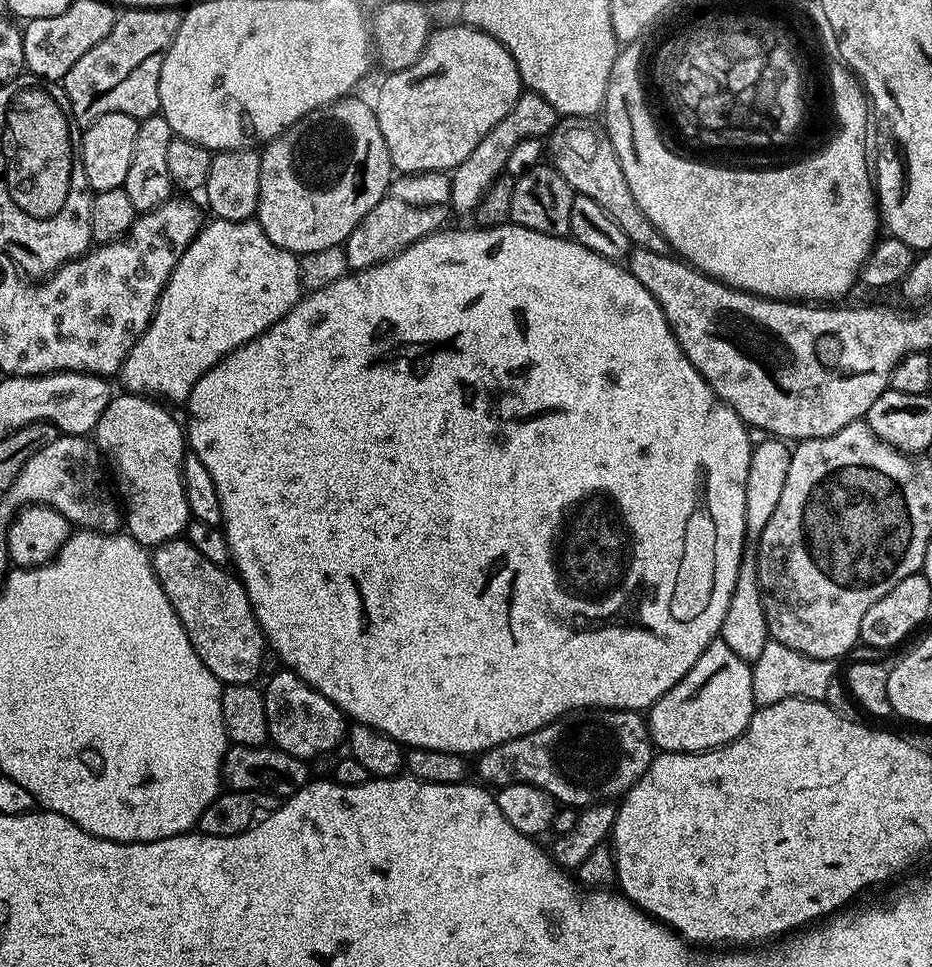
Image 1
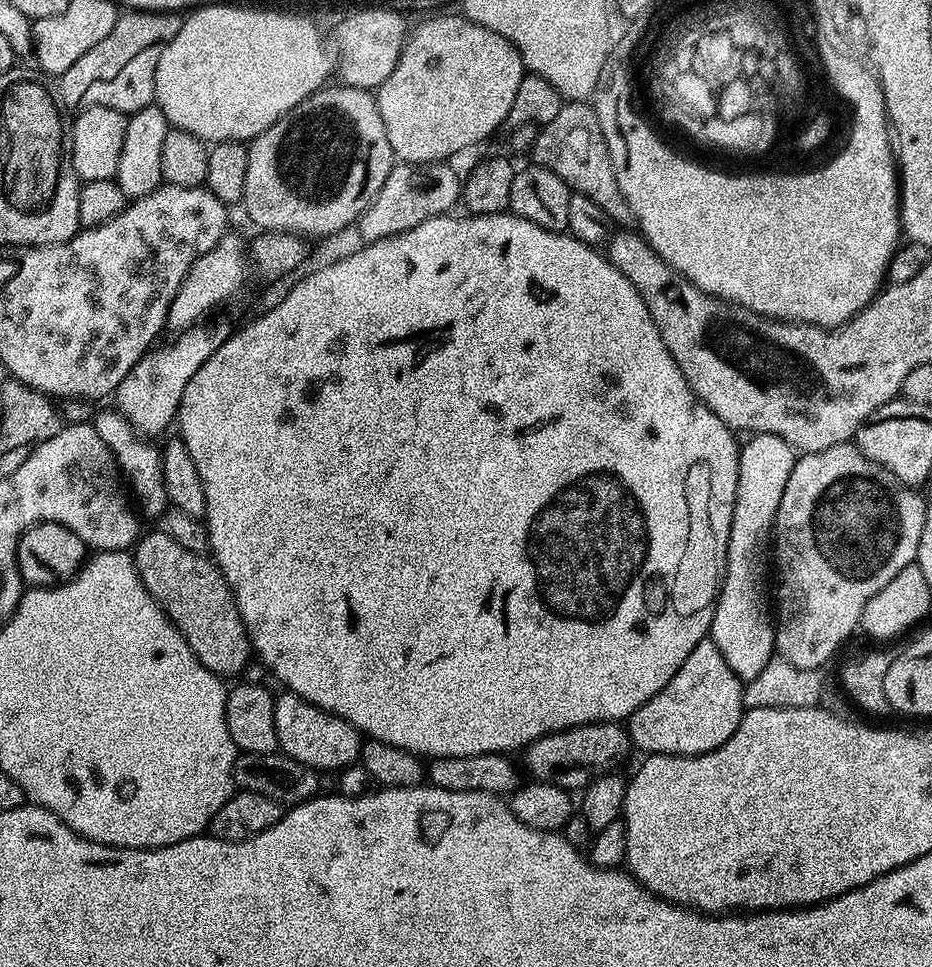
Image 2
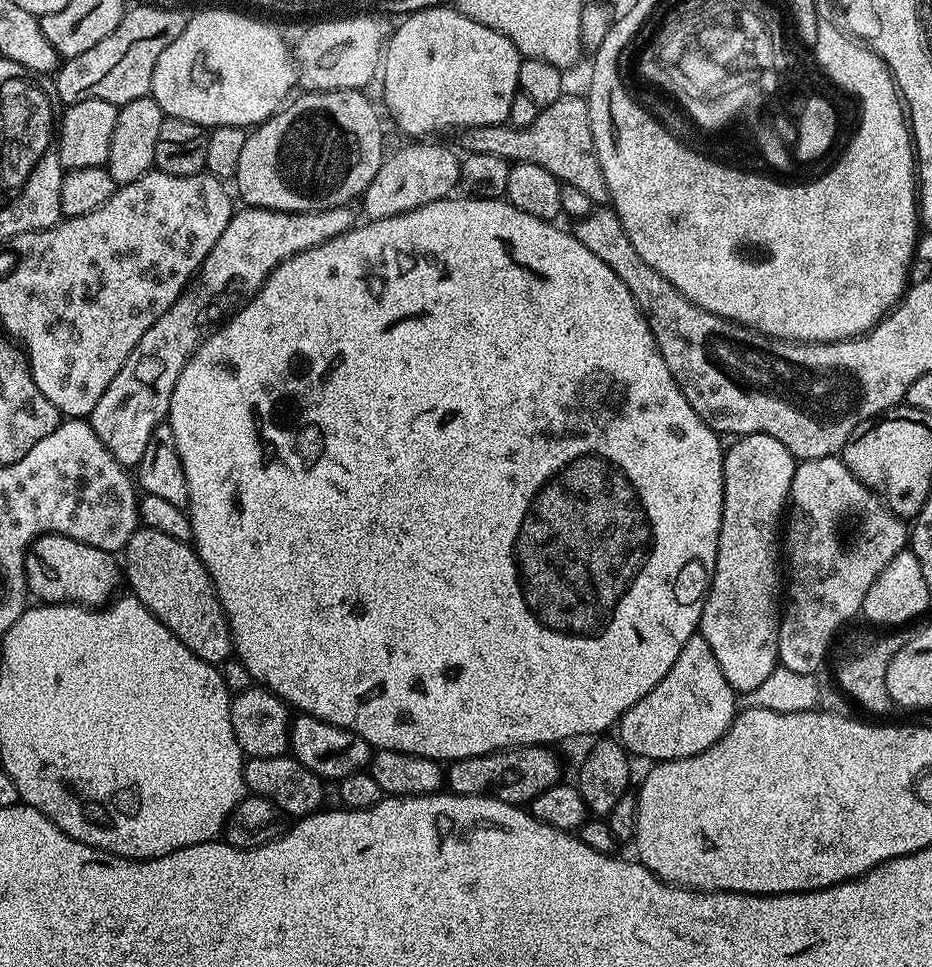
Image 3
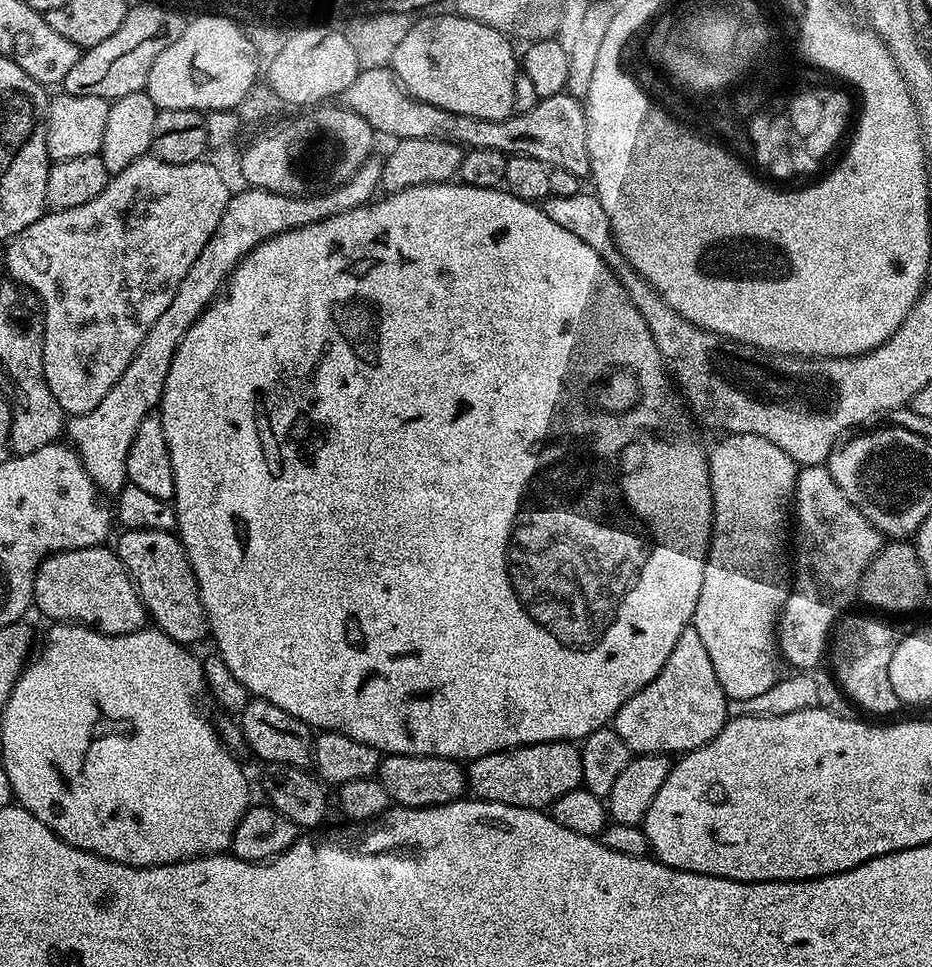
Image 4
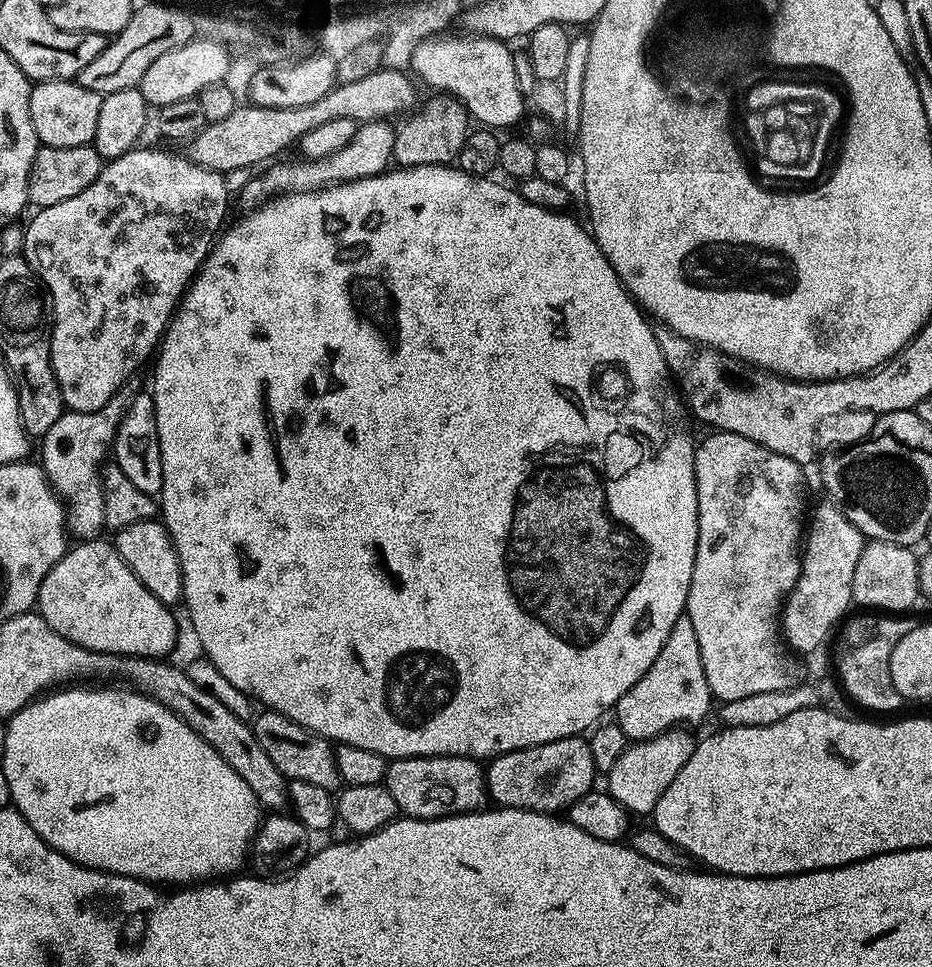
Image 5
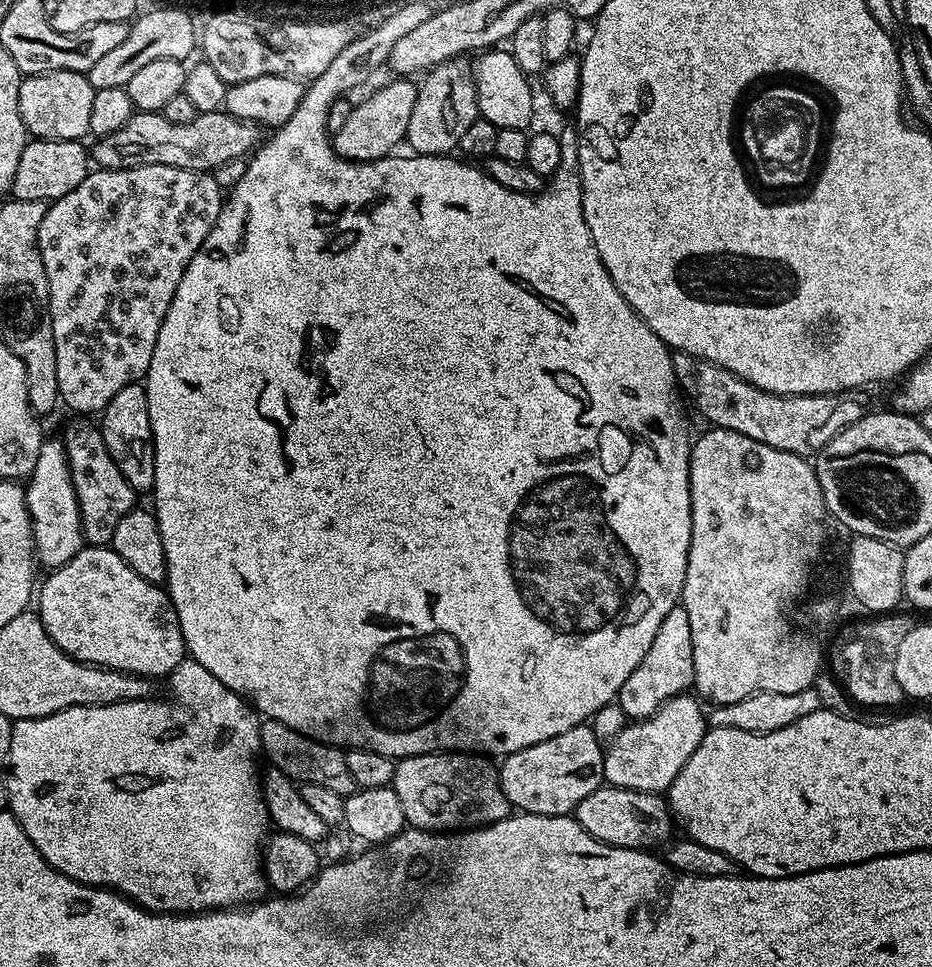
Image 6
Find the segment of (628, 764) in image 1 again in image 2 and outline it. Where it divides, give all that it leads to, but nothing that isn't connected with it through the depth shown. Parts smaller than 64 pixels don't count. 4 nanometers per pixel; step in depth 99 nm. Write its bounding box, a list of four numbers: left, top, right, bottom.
[522,722,630,790]

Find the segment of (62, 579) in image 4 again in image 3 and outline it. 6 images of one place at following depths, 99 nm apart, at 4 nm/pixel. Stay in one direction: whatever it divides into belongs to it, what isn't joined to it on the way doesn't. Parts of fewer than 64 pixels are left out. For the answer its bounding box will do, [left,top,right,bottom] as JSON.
[24,532,122,606]

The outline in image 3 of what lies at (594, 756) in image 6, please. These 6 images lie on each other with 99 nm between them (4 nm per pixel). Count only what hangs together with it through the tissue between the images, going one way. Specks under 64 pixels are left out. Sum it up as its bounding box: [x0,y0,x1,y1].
[446,744,561,805]

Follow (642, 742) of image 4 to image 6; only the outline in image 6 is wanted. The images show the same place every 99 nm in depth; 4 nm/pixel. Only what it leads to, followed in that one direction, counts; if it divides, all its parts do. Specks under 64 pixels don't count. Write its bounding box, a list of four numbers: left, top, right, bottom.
[618,606,695,721]

